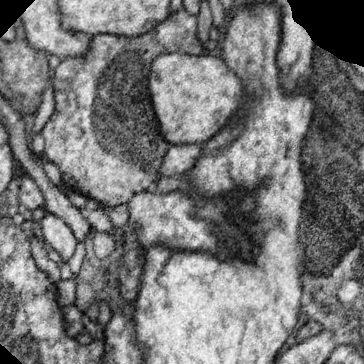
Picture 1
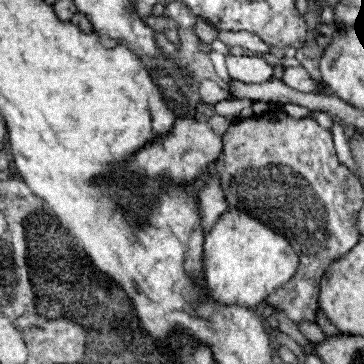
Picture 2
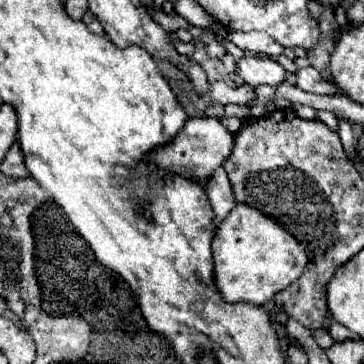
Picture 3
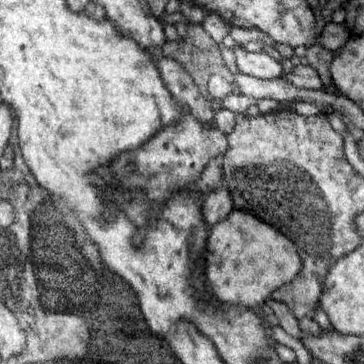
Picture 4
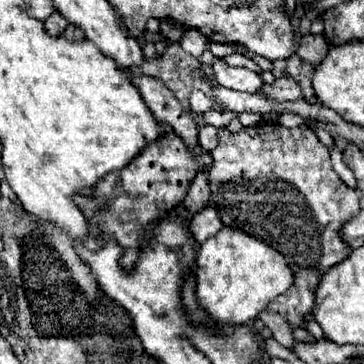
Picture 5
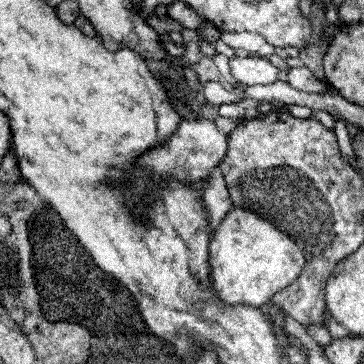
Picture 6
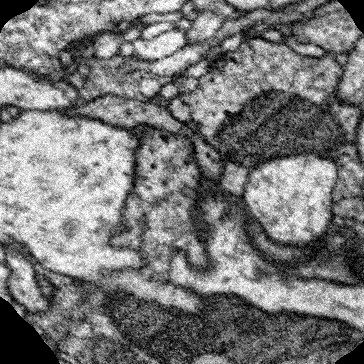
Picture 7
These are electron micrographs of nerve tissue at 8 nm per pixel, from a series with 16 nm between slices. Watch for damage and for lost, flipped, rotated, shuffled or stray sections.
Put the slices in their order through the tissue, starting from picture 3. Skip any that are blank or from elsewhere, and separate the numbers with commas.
3, 6, 2, 1, 4, 5, 7

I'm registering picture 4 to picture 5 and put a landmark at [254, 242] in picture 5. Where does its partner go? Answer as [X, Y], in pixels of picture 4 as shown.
[264, 228]

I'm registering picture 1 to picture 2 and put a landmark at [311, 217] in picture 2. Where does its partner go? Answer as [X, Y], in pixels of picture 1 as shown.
[113, 83]

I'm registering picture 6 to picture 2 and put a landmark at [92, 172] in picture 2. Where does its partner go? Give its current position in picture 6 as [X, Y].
[96, 174]

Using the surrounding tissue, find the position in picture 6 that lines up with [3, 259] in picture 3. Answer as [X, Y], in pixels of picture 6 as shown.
[1, 265]

